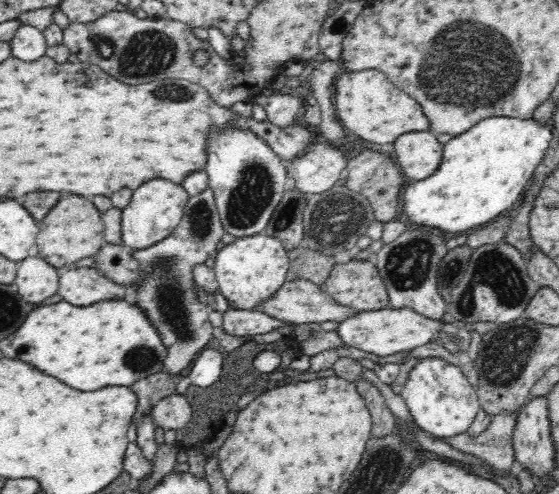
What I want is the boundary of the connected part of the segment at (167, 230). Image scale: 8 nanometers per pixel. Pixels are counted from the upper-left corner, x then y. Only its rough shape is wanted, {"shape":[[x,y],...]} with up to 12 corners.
{"shape":[[142,184],[121,210],[123,244],[142,250],[170,236],[188,193]]}

